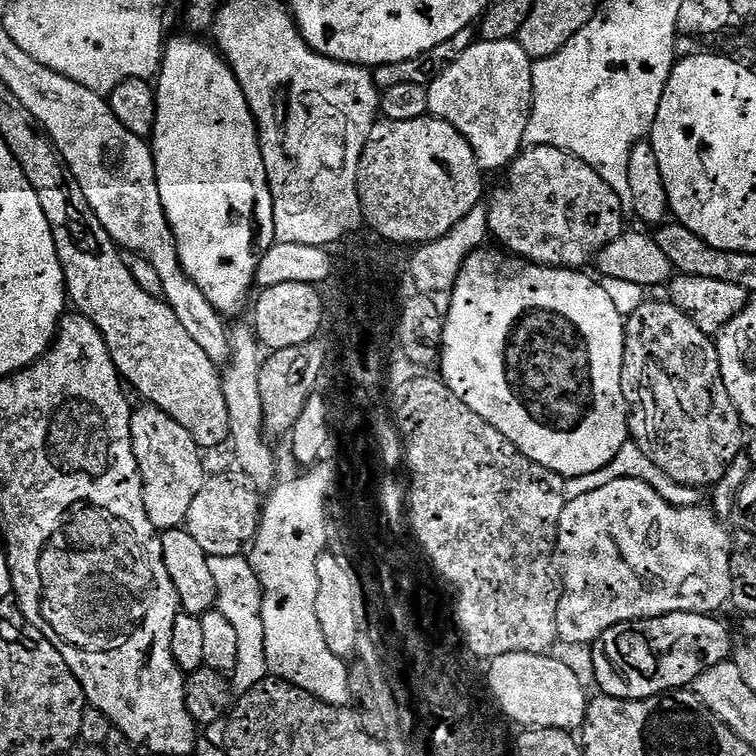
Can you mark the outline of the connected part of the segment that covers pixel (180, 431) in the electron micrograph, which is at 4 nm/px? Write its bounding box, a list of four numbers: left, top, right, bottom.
[132,402,206,529]

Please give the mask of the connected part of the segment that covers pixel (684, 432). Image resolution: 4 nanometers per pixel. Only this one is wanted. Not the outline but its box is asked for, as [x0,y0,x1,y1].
[622,299,742,486]

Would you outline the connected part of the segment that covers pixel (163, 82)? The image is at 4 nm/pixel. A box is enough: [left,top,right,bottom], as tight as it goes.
[150,36,277,318]

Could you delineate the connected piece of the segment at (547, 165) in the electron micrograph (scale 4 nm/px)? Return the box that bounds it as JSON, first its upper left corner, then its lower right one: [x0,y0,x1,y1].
[487,144,626,248]

